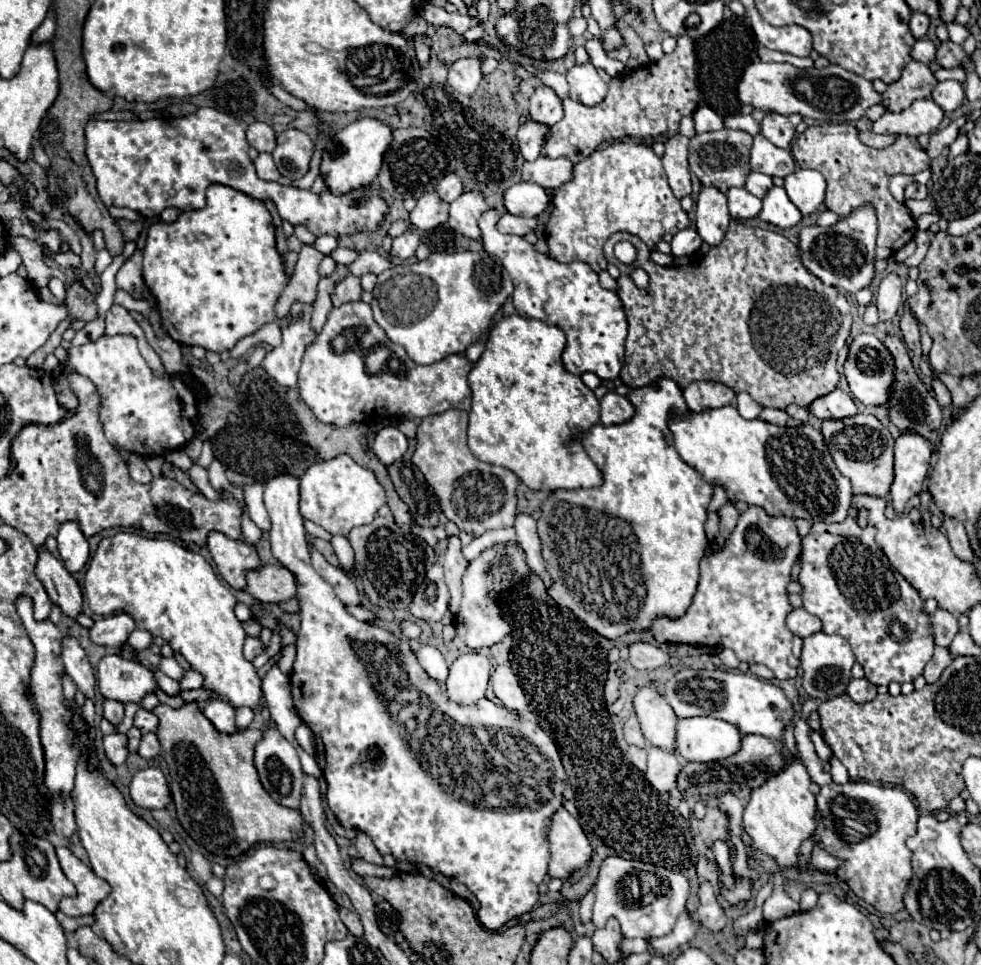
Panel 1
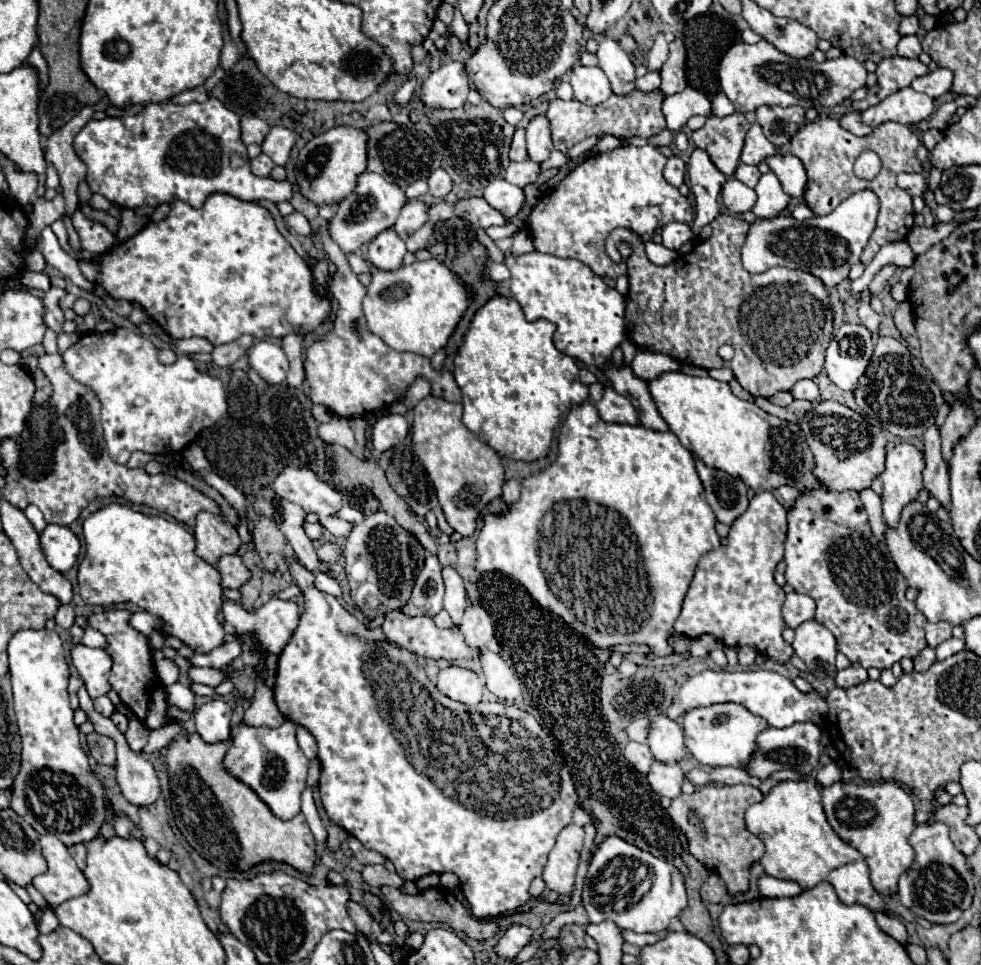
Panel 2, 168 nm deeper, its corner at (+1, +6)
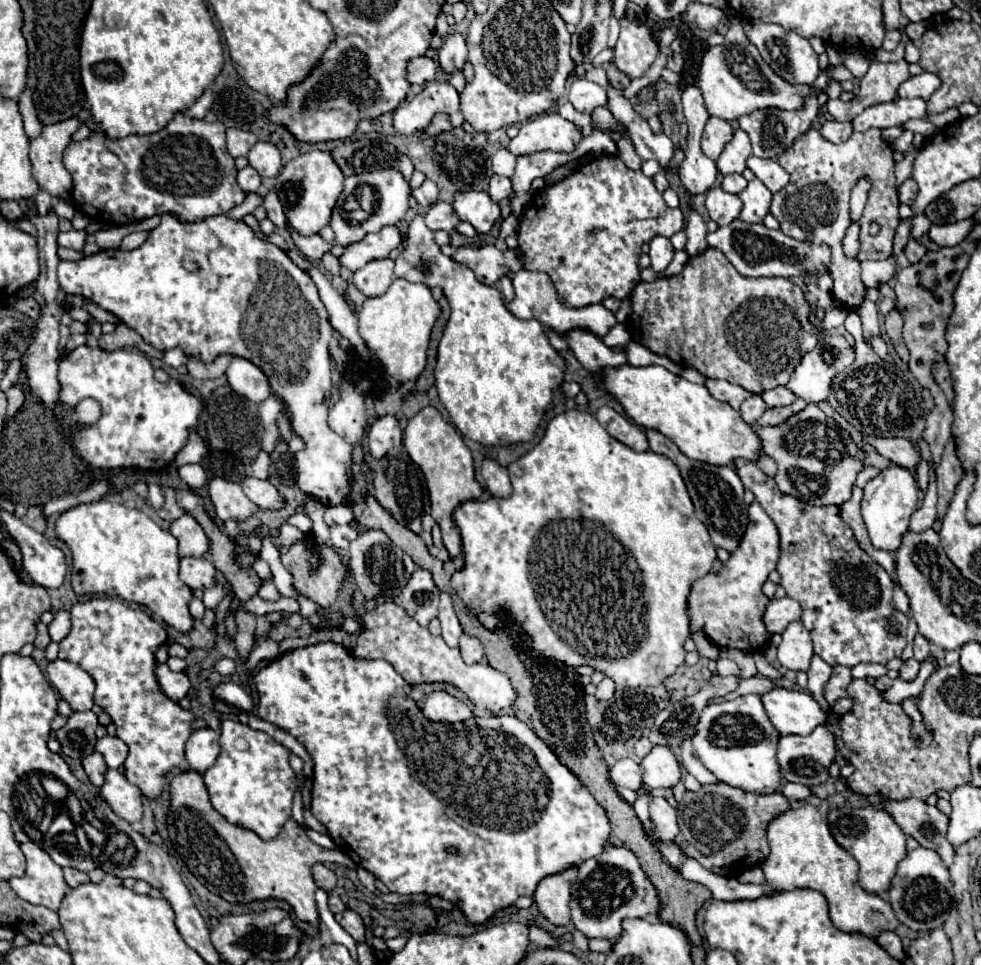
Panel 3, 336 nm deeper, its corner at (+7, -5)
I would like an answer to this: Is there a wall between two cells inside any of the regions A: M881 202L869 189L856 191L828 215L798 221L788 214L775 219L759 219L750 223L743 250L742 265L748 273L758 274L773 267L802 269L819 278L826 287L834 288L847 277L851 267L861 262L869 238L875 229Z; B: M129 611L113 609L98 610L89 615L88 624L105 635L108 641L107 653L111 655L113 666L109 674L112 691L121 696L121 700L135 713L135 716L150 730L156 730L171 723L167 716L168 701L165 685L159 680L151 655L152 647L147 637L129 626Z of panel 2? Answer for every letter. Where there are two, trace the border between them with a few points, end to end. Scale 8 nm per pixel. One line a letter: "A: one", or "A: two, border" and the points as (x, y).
A: one
B: one

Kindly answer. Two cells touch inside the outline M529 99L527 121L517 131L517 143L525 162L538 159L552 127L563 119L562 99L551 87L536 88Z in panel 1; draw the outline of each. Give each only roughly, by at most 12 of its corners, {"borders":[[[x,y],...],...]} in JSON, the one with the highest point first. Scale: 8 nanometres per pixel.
{"borders":[[[551,87],[536,88],[527,120],[552,127],[563,119],[562,99]],[[527,120],[517,131],[525,162],[538,159],[547,127]]]}

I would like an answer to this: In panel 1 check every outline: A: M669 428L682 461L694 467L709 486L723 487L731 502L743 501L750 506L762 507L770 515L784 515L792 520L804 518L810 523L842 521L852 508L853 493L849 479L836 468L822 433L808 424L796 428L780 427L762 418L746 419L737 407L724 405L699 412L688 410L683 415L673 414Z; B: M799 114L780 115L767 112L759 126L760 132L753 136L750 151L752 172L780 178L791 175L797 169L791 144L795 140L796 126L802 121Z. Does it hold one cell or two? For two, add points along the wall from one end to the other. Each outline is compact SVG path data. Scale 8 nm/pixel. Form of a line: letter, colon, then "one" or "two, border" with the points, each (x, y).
A: one
B: two, border (759, 133), (769, 142), (790, 150)

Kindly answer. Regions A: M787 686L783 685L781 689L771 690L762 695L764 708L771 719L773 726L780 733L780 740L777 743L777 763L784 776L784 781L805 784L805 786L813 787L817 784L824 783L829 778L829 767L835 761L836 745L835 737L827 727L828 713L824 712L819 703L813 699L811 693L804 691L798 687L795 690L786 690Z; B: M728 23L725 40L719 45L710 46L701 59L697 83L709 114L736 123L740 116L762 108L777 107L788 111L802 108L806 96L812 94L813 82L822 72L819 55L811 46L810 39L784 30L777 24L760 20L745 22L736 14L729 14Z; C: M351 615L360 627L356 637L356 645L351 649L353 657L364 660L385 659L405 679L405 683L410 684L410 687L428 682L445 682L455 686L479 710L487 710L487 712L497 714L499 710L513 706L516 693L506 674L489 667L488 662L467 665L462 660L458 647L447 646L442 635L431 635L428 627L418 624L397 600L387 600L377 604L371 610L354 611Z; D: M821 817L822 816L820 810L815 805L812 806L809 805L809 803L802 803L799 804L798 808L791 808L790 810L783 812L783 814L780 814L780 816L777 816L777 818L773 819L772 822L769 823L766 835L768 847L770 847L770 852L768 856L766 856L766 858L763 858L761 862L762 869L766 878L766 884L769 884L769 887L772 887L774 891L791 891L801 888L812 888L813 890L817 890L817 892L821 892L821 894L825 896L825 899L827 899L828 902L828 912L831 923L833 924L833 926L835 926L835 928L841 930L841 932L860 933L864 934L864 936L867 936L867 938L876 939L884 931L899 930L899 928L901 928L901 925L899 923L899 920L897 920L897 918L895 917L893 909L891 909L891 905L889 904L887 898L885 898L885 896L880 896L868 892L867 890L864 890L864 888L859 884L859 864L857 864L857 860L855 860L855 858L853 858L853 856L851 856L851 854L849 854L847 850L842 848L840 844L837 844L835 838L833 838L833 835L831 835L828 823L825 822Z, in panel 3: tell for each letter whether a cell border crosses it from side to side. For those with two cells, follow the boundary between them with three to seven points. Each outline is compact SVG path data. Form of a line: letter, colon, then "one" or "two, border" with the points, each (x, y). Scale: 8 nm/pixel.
A: two, border (825, 723), (819, 723), (806, 735), (794, 733), (780, 735)
B: two, border (745, 22), (743, 26), (748, 39), (760, 57), (780, 77), (795, 86), (811, 87)
C: one
D: one

